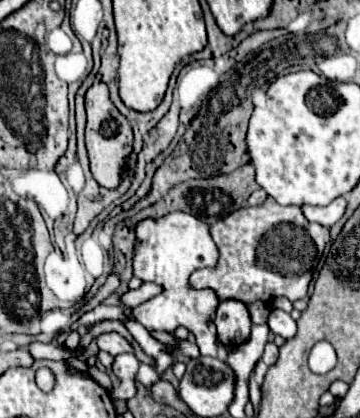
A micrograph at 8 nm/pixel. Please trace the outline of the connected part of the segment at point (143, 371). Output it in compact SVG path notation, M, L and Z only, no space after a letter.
M141 365L139 367L139 373L137 373L137 381L139 383L143 383L145 387L151 387L153 383L157 383L161 377L159 377L159 373L155 371L155 367L151 367L151 365Z

